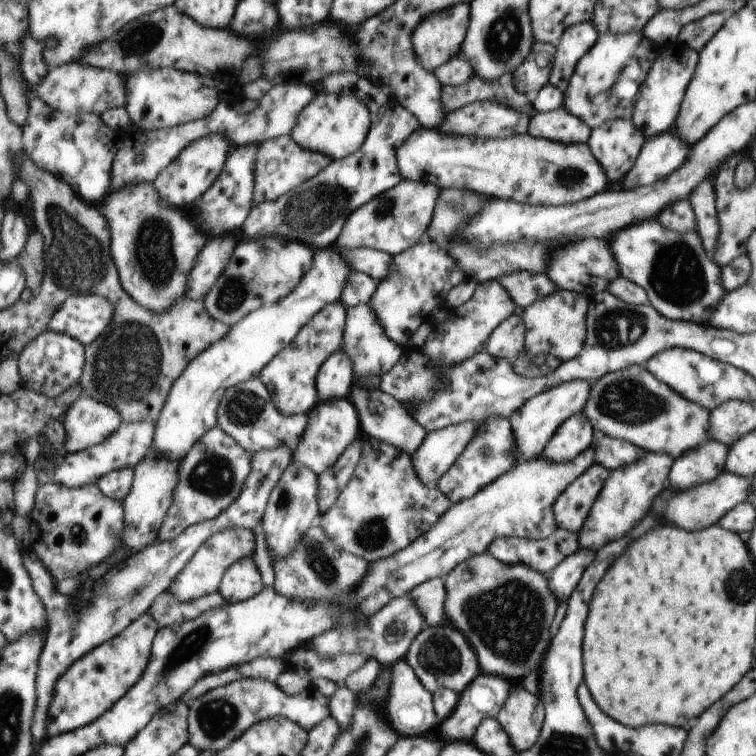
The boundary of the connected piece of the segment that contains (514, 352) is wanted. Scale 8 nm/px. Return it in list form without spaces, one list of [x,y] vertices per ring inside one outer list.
[[[512,314],[495,326],[494,333],[487,338],[483,351],[489,356],[513,360],[523,349],[523,322],[521,317]]]

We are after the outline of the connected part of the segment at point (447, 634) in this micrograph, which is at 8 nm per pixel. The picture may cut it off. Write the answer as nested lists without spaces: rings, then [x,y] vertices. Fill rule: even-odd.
[[[447,622],[441,626],[423,628],[422,633],[411,642],[405,662],[414,670],[419,683],[431,693],[449,689],[459,695],[479,674],[477,654],[473,654],[471,648],[467,650],[465,638]]]

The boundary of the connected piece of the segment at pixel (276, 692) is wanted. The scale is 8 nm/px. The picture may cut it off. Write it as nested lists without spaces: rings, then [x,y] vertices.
[[[241,678],[227,686],[209,690],[205,696],[197,698],[189,706],[189,744],[199,751],[211,750],[213,755],[225,750],[229,744],[241,738],[249,728],[263,720],[279,716],[309,731],[313,726],[319,725],[325,716],[330,715],[327,698],[322,696],[311,682],[298,694],[287,696],[275,686],[275,683],[263,678]]]

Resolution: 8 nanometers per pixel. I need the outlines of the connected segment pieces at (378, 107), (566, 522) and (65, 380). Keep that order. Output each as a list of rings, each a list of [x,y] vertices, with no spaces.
[[[351,72],[327,74],[325,78],[311,83],[311,86],[315,94],[349,94],[361,100],[369,108],[371,116],[369,133],[355,153],[333,159],[315,177],[285,192],[277,200],[255,204],[250,218],[242,227],[249,239],[277,236],[289,241],[305,242],[308,246],[315,246],[315,249],[332,247],[349,214],[403,180],[398,166],[395,166],[395,150],[411,132],[421,128],[417,118],[400,106],[385,87],[377,88],[370,79]]]
[[[595,463],[586,473],[575,478],[575,481],[559,494],[559,498],[555,498],[554,516],[558,528],[575,533],[581,530],[607,474],[607,469]]]
[[[44,331],[31,340],[18,358],[22,385],[49,398],[57,398],[81,379],[86,369],[86,347],[65,332]]]

